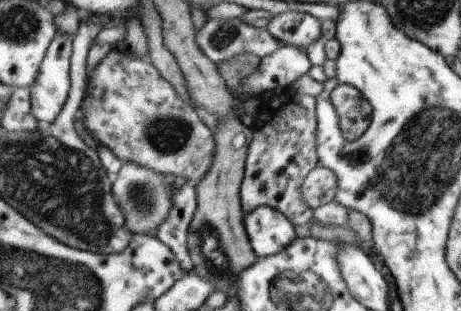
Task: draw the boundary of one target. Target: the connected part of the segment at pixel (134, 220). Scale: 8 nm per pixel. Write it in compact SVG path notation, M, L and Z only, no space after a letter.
M134 162L123 163L119 174L114 178L113 193L133 234L155 236L160 224L163 224L174 208L172 196L177 188L175 180L174 176L158 174L154 169L144 168Z

